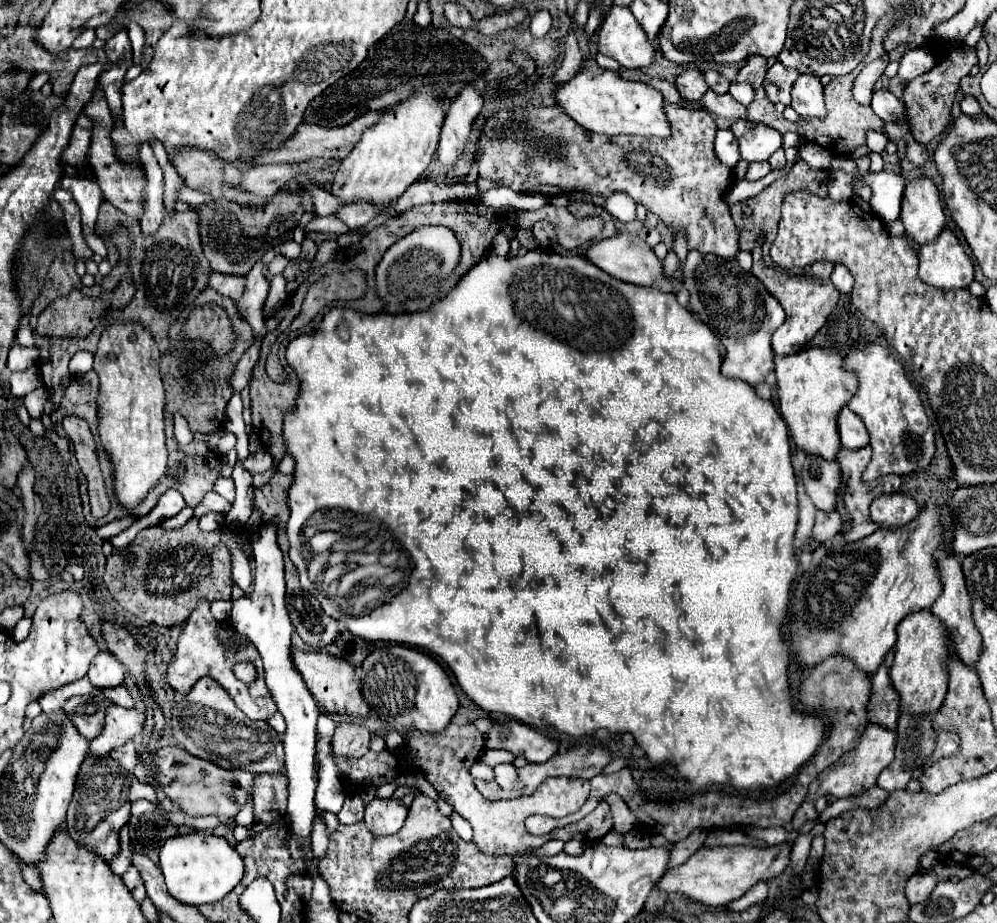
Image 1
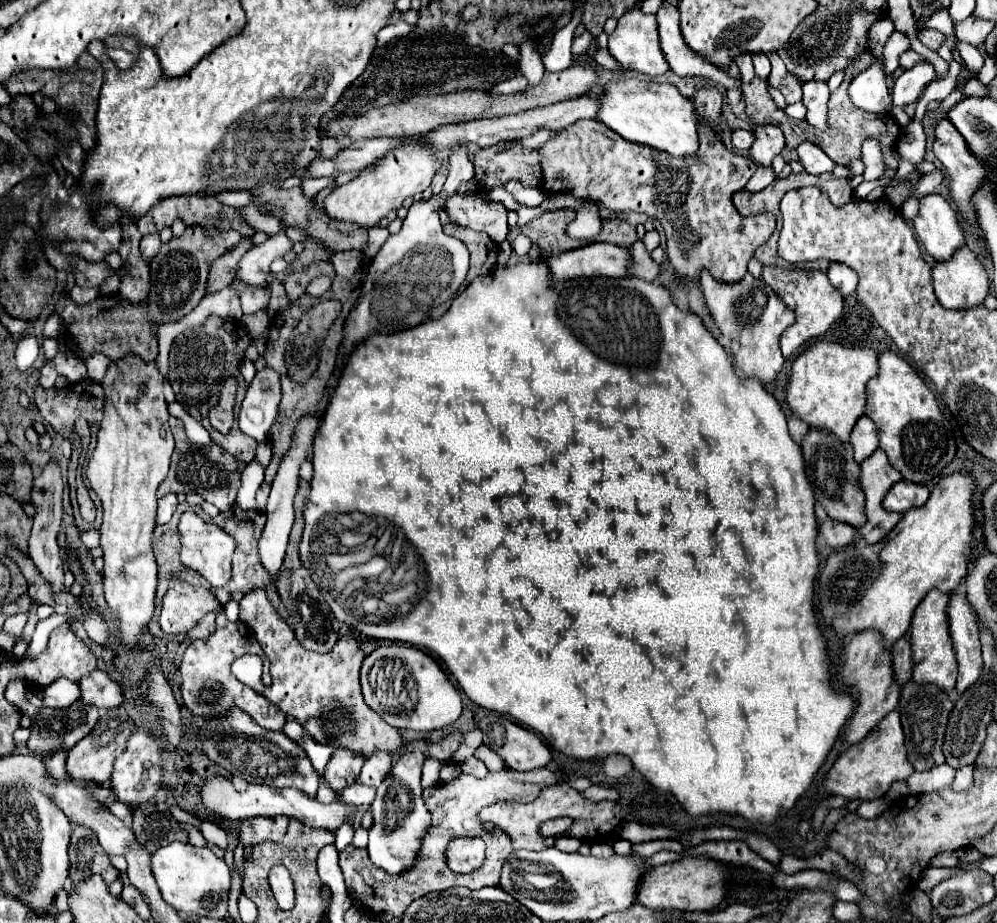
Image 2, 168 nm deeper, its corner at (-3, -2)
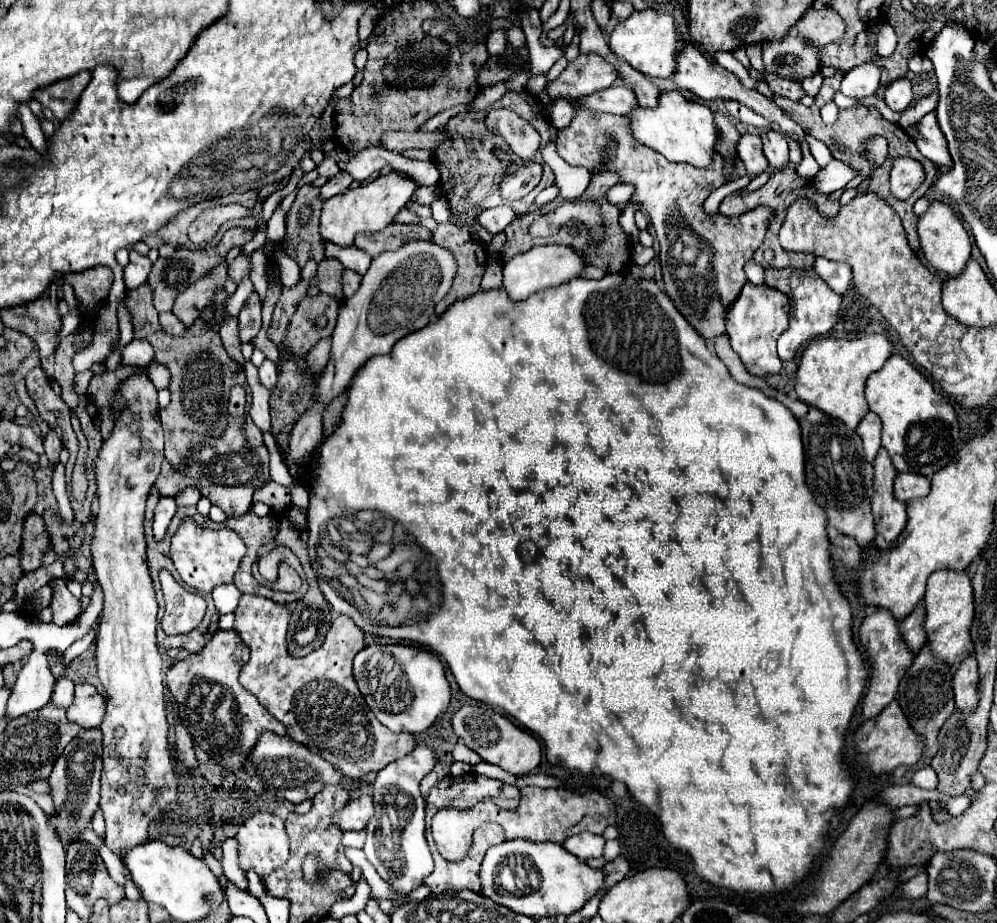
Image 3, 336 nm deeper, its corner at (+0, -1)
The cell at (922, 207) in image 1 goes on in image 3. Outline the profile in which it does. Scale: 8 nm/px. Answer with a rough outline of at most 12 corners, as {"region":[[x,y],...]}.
{"region":[[932,202],[918,218],[930,266],[960,276],[970,236],[954,210]]}

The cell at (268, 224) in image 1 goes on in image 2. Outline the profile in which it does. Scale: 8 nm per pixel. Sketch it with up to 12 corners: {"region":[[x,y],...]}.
{"region":[[251,237],[223,253],[209,271],[209,293],[235,279],[239,259],[253,247]]}

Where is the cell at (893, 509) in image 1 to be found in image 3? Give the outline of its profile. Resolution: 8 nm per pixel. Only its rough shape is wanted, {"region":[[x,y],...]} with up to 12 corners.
{"region":[[900,472],[894,484],[902,502],[922,498],[930,482],[922,474]]}

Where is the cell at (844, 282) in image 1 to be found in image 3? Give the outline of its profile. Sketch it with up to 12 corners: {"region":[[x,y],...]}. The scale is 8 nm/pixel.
{"region":[[816,258],[814,270],[838,294],[844,294],[852,270],[844,262]]}

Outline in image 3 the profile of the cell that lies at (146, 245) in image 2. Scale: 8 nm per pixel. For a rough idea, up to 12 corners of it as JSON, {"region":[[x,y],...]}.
{"region":[[130,250],[124,268],[126,290],[148,280],[152,262]]}

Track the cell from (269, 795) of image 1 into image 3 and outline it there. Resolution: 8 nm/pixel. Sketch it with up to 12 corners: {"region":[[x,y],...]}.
{"region":[[258,812],[238,834],[238,864],[262,878],[288,860],[276,814]]}

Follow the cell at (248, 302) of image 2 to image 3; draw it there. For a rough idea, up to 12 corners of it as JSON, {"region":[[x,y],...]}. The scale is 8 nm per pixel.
{"region":[[248,296],[238,316],[240,342],[250,342],[260,326],[260,298]]}

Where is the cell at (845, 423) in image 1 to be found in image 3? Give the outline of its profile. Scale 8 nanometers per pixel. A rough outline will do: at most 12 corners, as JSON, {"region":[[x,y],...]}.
{"region":[[868,412],[858,426],[866,460],[872,462],[880,450],[882,422]]}

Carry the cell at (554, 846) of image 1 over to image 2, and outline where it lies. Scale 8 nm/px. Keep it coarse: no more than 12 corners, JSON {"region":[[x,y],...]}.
{"region":[[563,835],[557,837],[555,849],[573,853],[583,841]]}

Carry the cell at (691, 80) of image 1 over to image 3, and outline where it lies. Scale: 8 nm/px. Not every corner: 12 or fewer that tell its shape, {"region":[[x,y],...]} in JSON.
{"region":[[720,112],[714,114],[720,130],[718,154],[724,174],[736,168],[740,132]]}

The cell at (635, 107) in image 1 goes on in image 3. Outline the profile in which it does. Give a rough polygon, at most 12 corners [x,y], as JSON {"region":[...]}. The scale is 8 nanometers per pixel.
{"region":[[662,92],[630,114],[638,142],[708,168],[718,126],[708,106]]}

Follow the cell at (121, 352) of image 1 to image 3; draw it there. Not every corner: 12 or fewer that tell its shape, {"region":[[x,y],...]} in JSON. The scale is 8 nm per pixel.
{"region":[[158,392],[96,462],[100,810],[122,854],[176,800],[144,508]]}

